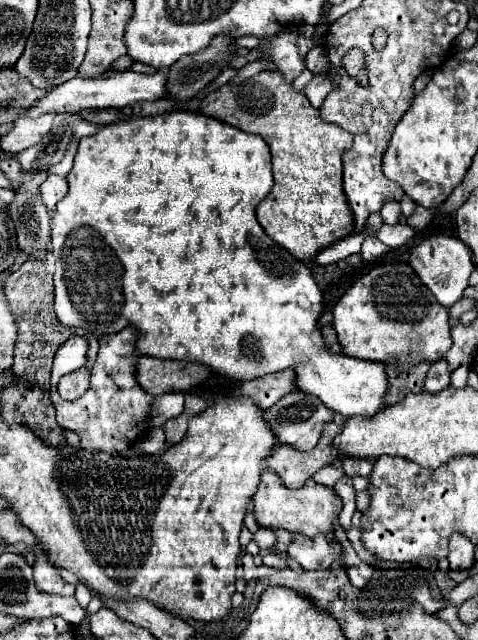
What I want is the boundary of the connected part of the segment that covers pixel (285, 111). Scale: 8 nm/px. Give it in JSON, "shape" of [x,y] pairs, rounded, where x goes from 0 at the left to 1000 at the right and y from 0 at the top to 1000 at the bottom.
{"shape":[[[552,109],[510,128],[469,131],[431,147],[414,175],[540,209],[561,222],[573,291],[552,316],[540,319],[536,341],[573,378],[623,406],[644,406],[741,359],[741,344],[715,300],[715,238],[736,225],[736,213],[707,194],[678,191],[665,172],[644,163],[640,147],[615,141],[586,113]]]}

